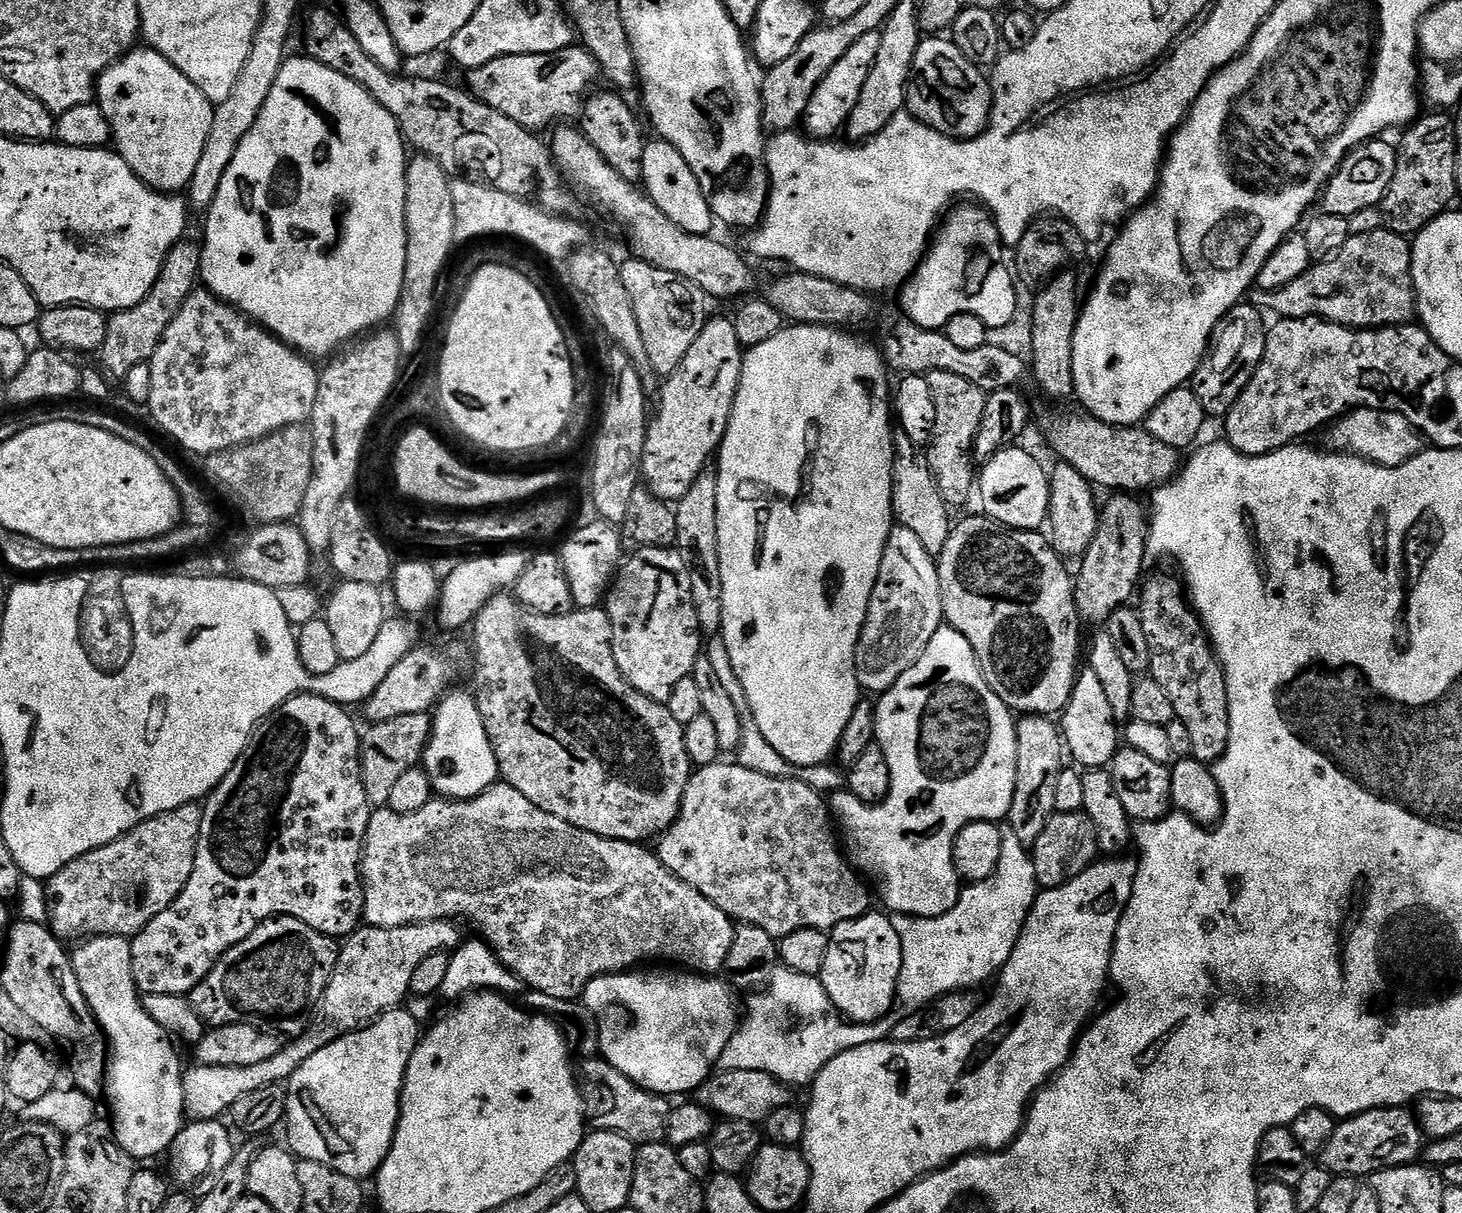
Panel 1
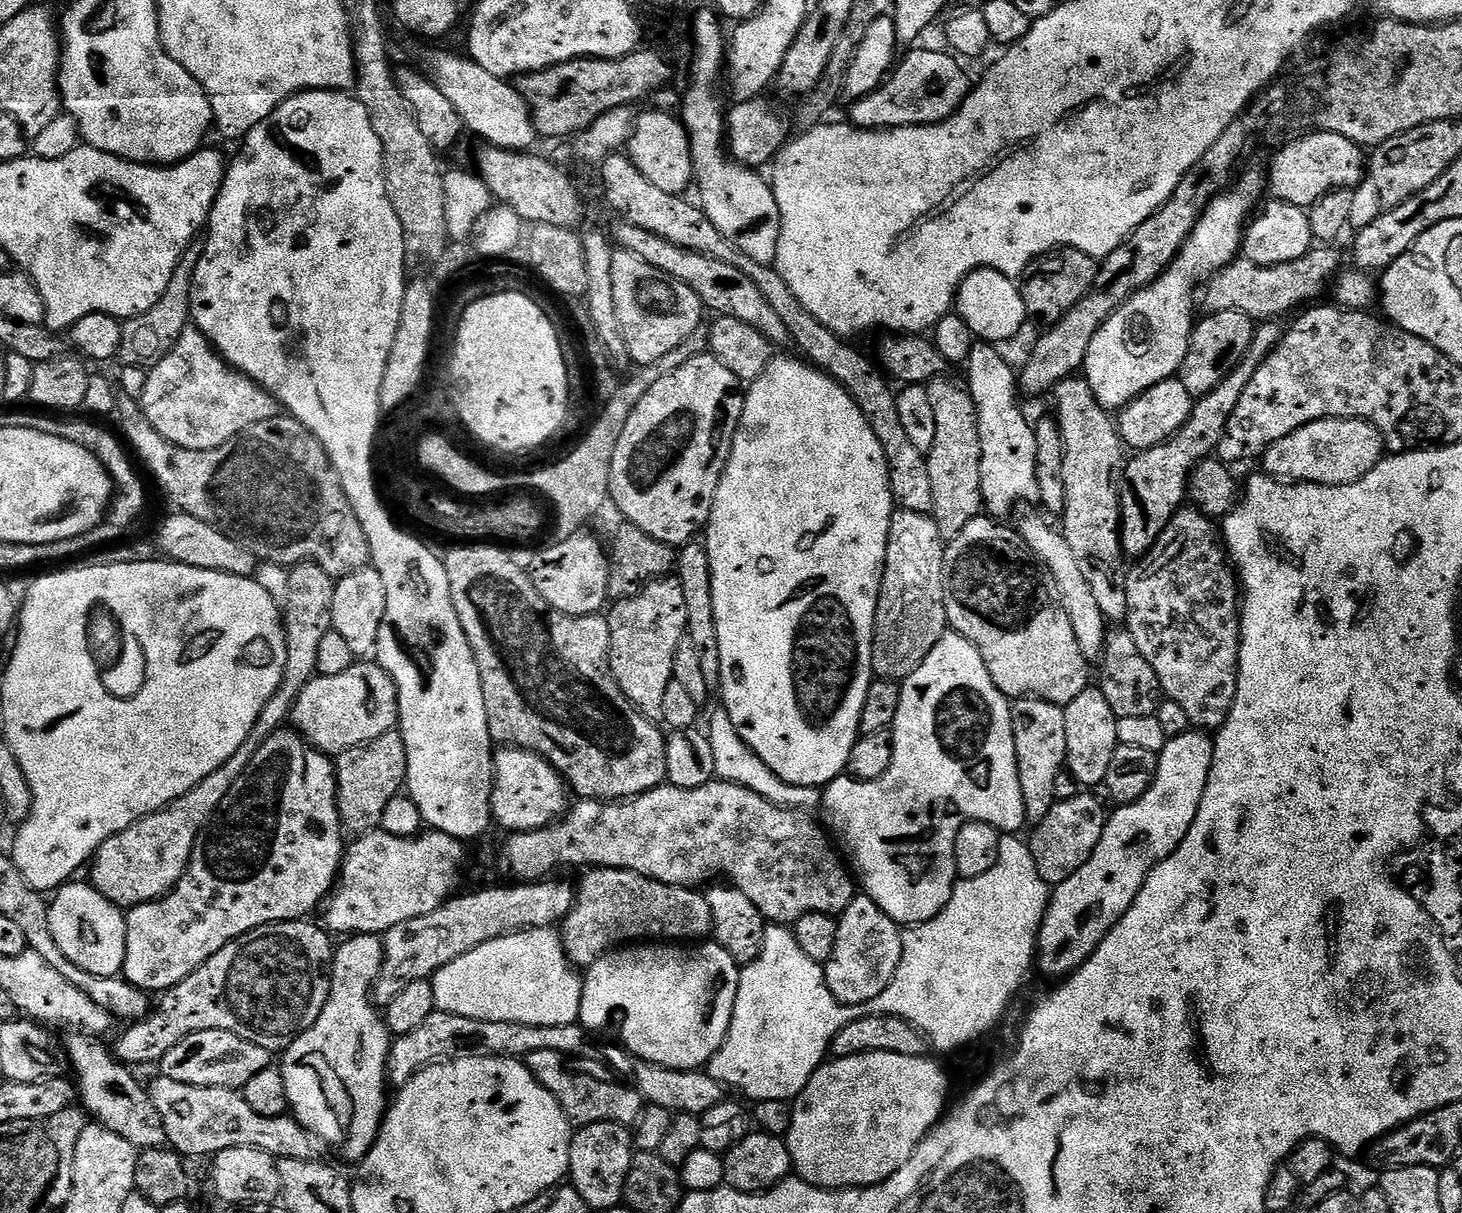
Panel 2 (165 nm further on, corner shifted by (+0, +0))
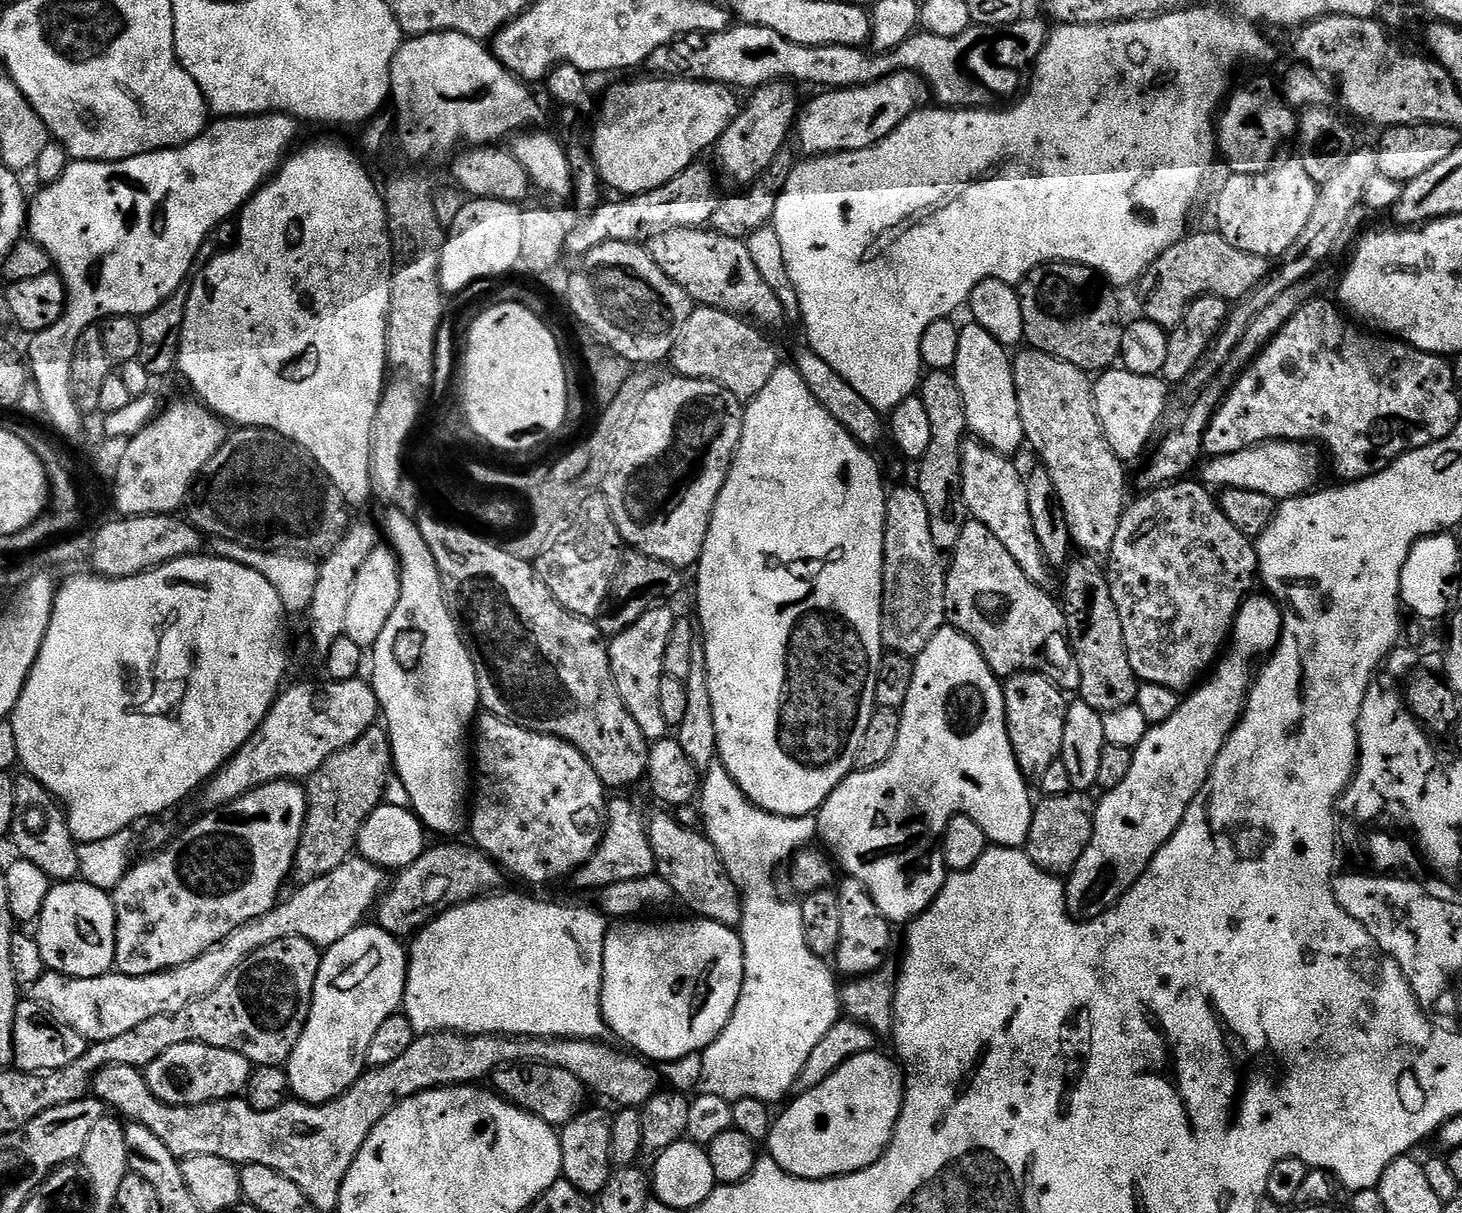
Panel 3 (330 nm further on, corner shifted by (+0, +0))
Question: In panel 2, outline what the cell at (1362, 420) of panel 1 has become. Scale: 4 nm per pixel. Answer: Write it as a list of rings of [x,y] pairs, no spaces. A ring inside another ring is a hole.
[[[1322,418],[1286,434],[1286,438],[1278,438],[1265,450],[1262,463],[1263,471],[1276,480],[1346,486],[1370,474],[1385,456],[1384,437],[1371,420]]]

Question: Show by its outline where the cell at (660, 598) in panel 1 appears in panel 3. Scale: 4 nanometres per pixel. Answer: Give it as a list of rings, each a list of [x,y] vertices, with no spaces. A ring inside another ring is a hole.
[[[648,606],[648,609],[633,624],[626,625],[613,640],[611,637],[607,641],[607,645],[614,686],[618,686],[618,694],[622,698],[626,710],[630,710],[630,718],[634,718],[634,722],[638,722],[638,730],[642,730],[642,734],[648,741],[655,742],[665,739],[670,732],[670,726],[666,722],[666,717],[662,714],[662,705],[660,699],[658,699],[658,693],[662,678],[665,676],[666,645],[670,642],[671,631],[674,630],[678,616],[677,613],[672,613],[668,608],[652,607],[656,606]]]

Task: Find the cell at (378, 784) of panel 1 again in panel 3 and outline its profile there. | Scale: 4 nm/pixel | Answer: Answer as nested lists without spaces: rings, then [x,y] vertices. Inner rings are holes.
[[[373,726],[365,730],[362,738],[326,758],[313,776],[307,777],[308,809],[304,819],[302,838],[298,842],[291,879],[297,885],[309,884],[330,870],[338,870],[342,862],[356,852],[356,839],[370,814],[384,800],[388,781],[393,779],[392,743],[388,729]]]

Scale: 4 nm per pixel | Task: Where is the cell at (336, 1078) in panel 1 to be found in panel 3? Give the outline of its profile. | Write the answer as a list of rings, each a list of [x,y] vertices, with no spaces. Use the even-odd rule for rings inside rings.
[[[361,926],[346,934],[346,938],[331,944],[321,955],[308,1021],[298,1038],[298,1046],[294,1046],[286,1065],[288,1087],[297,1101],[327,1104],[329,1100],[337,1100],[366,1071],[370,1041],[374,1039],[374,1033],[378,1031],[378,1026],[382,1026],[382,1022],[386,1022],[386,1018],[397,1015],[404,1003],[409,953],[405,945],[403,948],[400,944],[403,943],[386,930]]]

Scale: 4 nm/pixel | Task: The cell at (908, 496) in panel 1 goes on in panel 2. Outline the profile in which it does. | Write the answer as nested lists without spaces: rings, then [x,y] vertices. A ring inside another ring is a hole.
[[[623,151],[606,157],[599,165],[598,171],[600,171],[600,180],[604,183],[604,196],[608,199],[609,206],[620,215],[621,221],[638,226],[642,230],[650,230],[652,234],[666,238],[666,242],[674,242],[674,246],[704,252],[707,256],[714,256],[718,260],[734,261],[737,268],[744,270],[744,273],[758,286],[758,290],[766,294],[766,302],[774,306],[778,318],[786,322],[786,330],[790,330],[792,335],[792,344],[801,352],[797,353],[812,367],[820,369],[833,380],[837,380],[848,391],[850,398],[854,398],[858,410],[866,414],[866,422],[870,422],[870,430],[874,430],[878,443],[882,445],[882,454],[886,454],[893,501],[905,512],[931,513],[934,506],[934,493],[930,486],[928,458],[926,453],[914,447],[914,442],[910,442],[902,422],[898,419],[896,392],[891,388],[893,385],[889,377],[852,345],[855,343],[826,330],[826,326],[822,326],[822,322],[818,322],[818,318],[814,318],[814,314],[810,314],[810,310],[806,310],[806,306],[802,306],[802,302],[794,298],[790,286],[782,282],[775,267],[752,260],[743,254],[738,255],[736,249],[725,240],[723,232],[716,229],[714,222],[704,213],[699,203],[692,201],[691,204],[690,201],[684,200],[688,198],[683,195],[675,196],[654,186],[654,182],[650,182],[650,178],[646,178],[642,170],[638,170],[631,156]]]

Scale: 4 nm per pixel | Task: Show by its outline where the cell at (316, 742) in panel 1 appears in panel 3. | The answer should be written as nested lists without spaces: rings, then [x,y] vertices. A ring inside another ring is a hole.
[[[271,780],[268,784],[258,786],[252,792],[247,792],[245,796],[238,797],[234,802],[222,806],[213,812],[204,812],[201,820],[197,824],[192,824],[180,837],[169,839],[163,848],[159,849],[149,860],[133,863],[127,874],[118,882],[118,886],[112,889],[112,905],[116,911],[116,962],[115,971],[121,972],[124,976],[145,976],[155,972],[165,972],[167,968],[182,966],[198,954],[210,950],[214,945],[221,944],[227,936],[234,930],[238,930],[244,924],[252,920],[257,920],[262,914],[266,914],[270,909],[276,907],[280,892],[280,883],[289,879],[294,867],[298,842],[302,838],[304,829],[304,819],[308,809],[308,797],[305,789],[294,780]]]

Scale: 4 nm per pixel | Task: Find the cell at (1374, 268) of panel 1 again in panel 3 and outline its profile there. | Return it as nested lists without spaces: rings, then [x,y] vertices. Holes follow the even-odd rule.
[[[1219,231],[1196,232],[1170,246],[1153,262],[1138,281],[1143,319],[1165,330],[1177,328],[1184,321],[1184,309],[1203,296],[1217,296],[1229,302],[1239,302],[1251,296],[1269,279],[1269,257],[1246,254],[1238,246],[1230,246]]]

